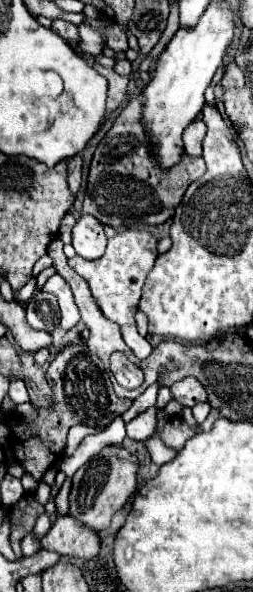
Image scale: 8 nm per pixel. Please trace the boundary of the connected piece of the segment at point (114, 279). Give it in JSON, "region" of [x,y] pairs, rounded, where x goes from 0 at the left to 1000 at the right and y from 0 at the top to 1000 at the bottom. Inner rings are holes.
{"region":[[[534,387],[470,390],[447,404],[431,404],[423,424],[399,438],[344,441],[312,431],[281,438],[281,451],[352,478],[352,488],[383,515],[399,519],[407,532],[478,552],[494,579],[549,606],[589,603],[605,590],[589,576],[542,563],[534,529],[542,529],[542,508],[557,505],[557,485],[573,478],[581,461],[605,454],[613,438],[621,438],[621,404],[581,390],[534,390]]]}

